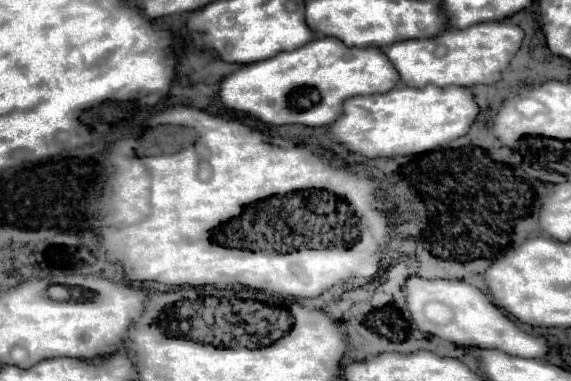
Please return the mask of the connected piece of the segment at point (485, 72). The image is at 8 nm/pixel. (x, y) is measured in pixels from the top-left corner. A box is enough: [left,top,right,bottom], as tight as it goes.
[386,21,524,87]

